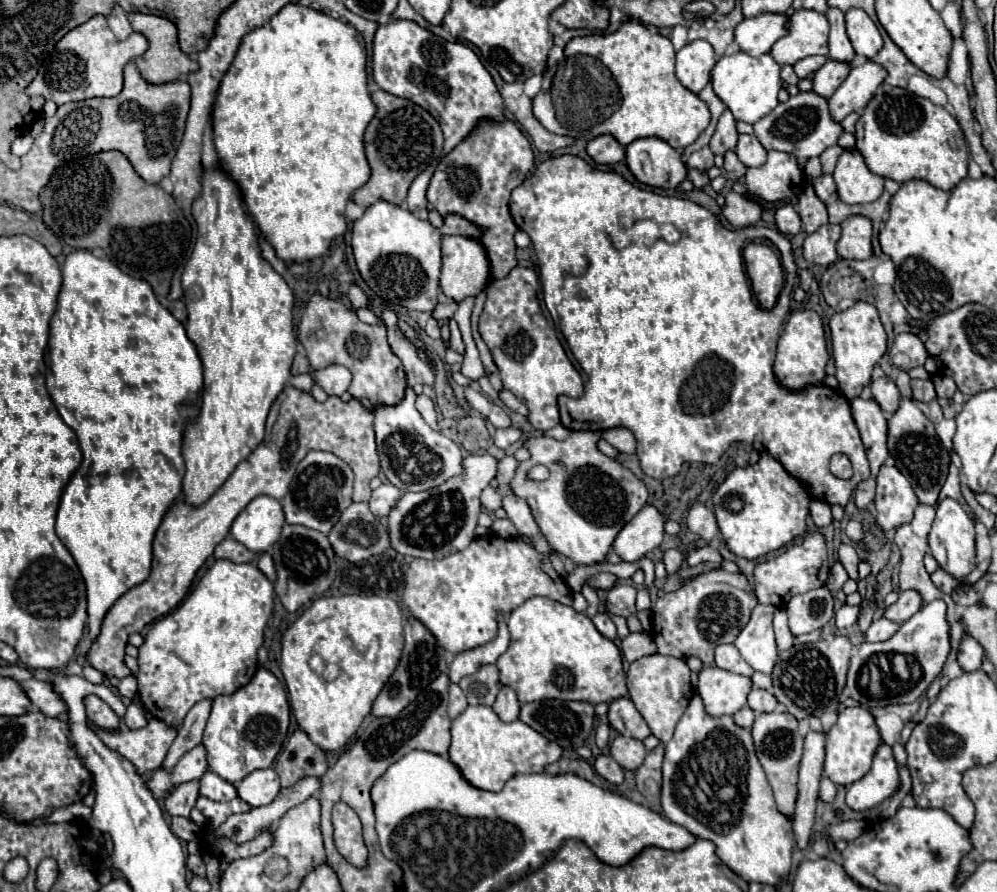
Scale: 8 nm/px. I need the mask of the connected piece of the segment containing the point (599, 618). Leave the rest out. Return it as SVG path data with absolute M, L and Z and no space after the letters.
M599 612L599 614L593 618L593 624L595 624L595 628L597 628L605 638L609 638L609 640L617 640L615 624L613 624L603 612Z

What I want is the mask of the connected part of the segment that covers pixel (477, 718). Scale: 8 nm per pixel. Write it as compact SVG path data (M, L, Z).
M469 706L451 722L449 760L459 768L461 776L475 788L499 792L515 774L543 772L547 764L561 758L561 748L535 732L531 726L515 720L505 724L489 706Z

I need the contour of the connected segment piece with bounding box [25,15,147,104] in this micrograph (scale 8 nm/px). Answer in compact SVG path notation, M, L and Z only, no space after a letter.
M96 15L67 32L55 46L49 58L49 66L43 68L37 78L27 86L29 96L43 96L55 104L87 100L97 96L117 96L123 88L123 66L141 56L147 50L147 38L133 32L127 40L115 40L106 17Z

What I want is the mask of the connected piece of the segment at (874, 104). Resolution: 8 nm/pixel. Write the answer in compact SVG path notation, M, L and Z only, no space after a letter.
M879 88L865 106L855 136L857 150L869 170L899 184L919 178L949 192L967 176L969 152L959 122L945 108L903 88L891 88L889 92Z

